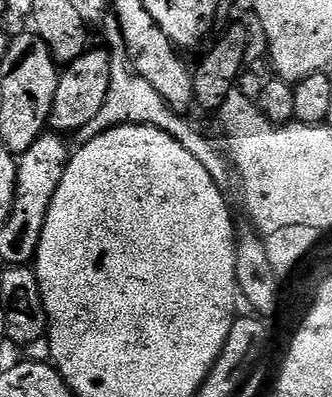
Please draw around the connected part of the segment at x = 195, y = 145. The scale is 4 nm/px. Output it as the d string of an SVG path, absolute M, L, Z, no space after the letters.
M124 59L112 61L109 69L109 85L107 86L107 96L103 98L103 106L99 109L99 114L87 122L78 132L72 133L71 140L74 145L80 146L91 142L99 134L103 134L108 128L122 128L125 124L146 124L152 128L163 130L183 146L183 150L195 154L199 162L212 174L213 179L221 182L225 176L225 160L209 145L209 140L201 132L196 132L188 124L186 117L180 112L174 112L163 98L159 98L158 92L150 86L143 77L137 75L132 67Z

